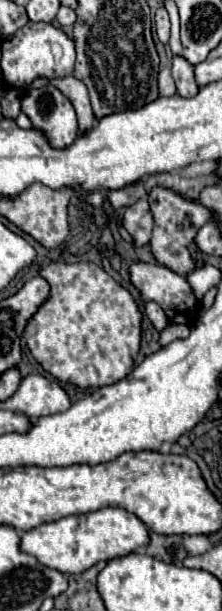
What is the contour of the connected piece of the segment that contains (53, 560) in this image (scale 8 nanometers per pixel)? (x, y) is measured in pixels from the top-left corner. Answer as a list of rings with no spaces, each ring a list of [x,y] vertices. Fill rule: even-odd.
[[[98,509],[84,515],[70,515],[52,523],[38,525],[30,531],[24,531],[20,537],[20,549],[28,555],[34,555],[42,565],[58,569],[64,575],[82,573],[96,565],[98,561],[110,561],[114,557],[124,557],[138,547],[148,545],[148,529],[124,509]]]

